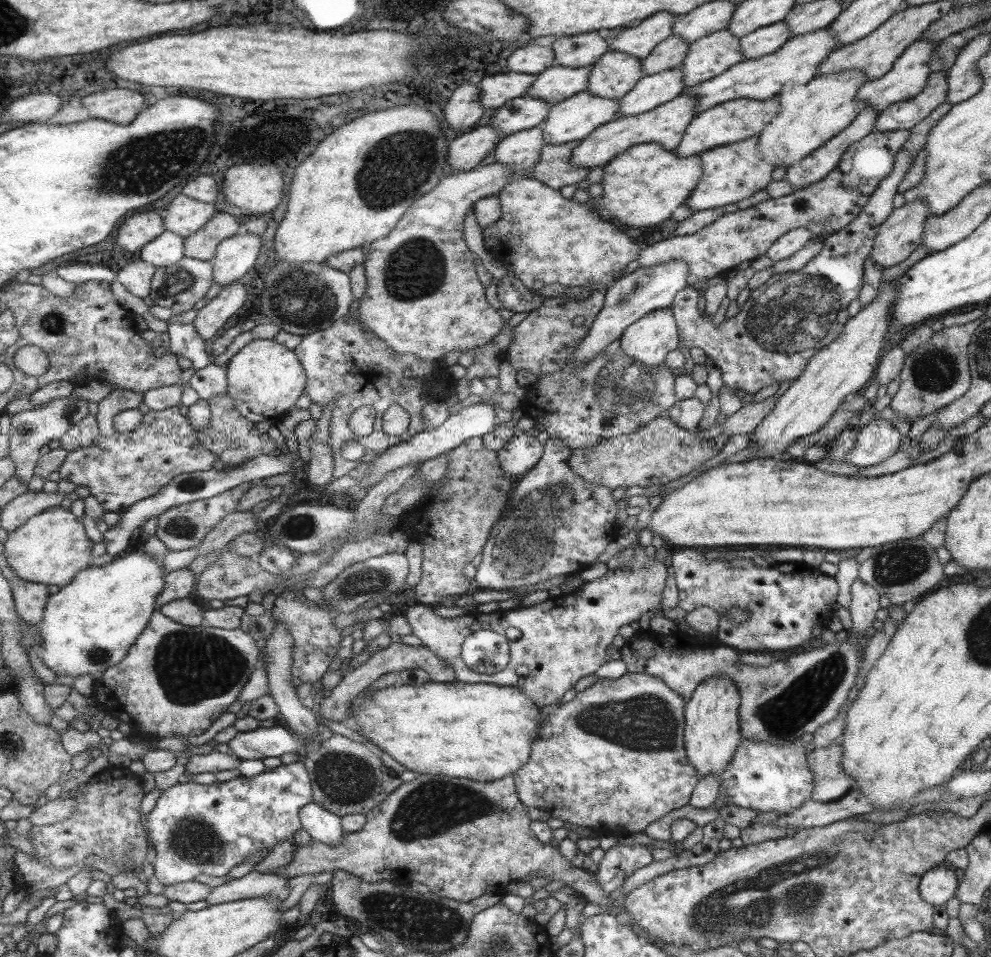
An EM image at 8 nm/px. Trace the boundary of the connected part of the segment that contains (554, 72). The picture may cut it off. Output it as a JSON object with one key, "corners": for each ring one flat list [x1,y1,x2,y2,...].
{"corners":[[552,65,536,77,527,96,548,100,552,105,584,92,590,86,592,66,568,68]]}

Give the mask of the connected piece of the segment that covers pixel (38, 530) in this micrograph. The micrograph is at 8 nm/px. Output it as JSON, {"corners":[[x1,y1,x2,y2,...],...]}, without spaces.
{"corners":[[68,503,31,518,20,530,9,533,6,558,24,580,40,584,56,584,63,588,76,576,90,568,94,561,95,542,88,536,84,522,68,507]]}

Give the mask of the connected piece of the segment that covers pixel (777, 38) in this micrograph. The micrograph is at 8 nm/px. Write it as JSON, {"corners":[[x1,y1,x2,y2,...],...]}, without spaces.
{"corners":[[786,22,771,24,741,38,742,54,745,60,756,60,776,52,790,38,793,38,793,33]]}

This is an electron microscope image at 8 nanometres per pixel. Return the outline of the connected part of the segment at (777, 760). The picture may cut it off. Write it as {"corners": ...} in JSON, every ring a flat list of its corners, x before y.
{"corners":[[742,738,733,762,718,776,721,787,726,789,728,804,757,813,774,812,780,818,800,809,802,803,812,799,815,776,810,770,804,744,801,738,785,746,754,743]]}

